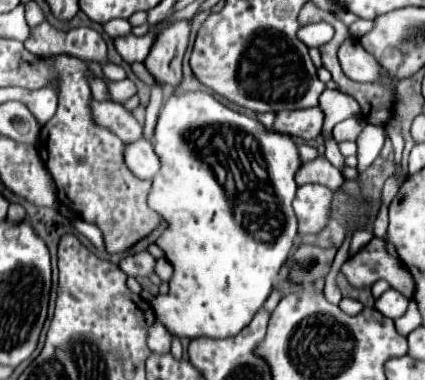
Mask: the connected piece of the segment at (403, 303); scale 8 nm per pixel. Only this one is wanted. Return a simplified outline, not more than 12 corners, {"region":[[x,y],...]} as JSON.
{"region":[[389,289],[375,301],[377,311],[397,319],[407,311],[407,297]]}

